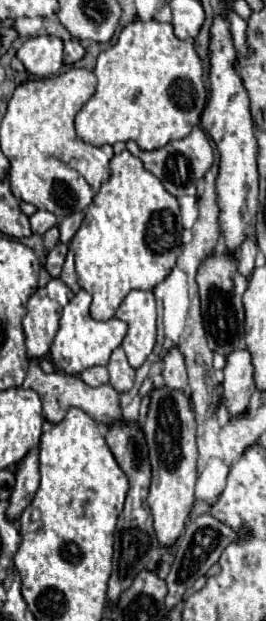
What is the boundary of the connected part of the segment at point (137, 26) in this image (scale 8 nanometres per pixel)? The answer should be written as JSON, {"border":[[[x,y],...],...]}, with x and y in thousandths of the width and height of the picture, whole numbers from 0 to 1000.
{"border":[[[511,31],[474,40],[436,72],[368,89],[353,118],[368,124],[361,150],[286,185],[286,214],[331,233],[376,237],[444,227],[511,227],[534,243],[579,243],[647,224],[692,224],[752,198],[774,169],[759,101],[722,66],[684,66],[654,56],[647,37]]]}

